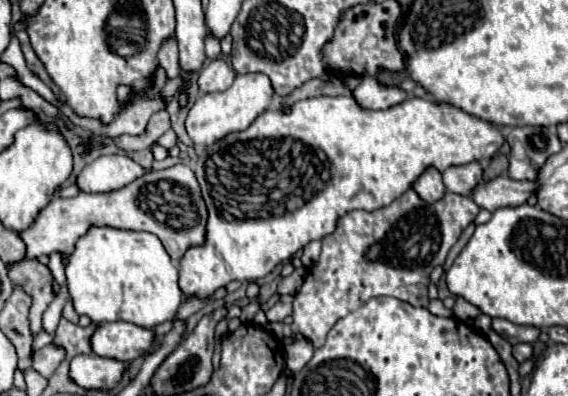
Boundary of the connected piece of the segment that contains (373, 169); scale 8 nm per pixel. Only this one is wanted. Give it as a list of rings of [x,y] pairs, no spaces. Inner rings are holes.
[[[341,95],[341,97],[311,97],[311,99],[301,99],[297,103],[293,103],[289,107],[289,111],[283,109],[267,109],[263,111],[245,131],[239,133],[231,133],[225,135],[223,139],[219,139],[213,145],[201,147],[199,149],[199,159],[195,165],[195,175],[197,181],[201,185],[203,191],[203,199],[207,203],[209,209],[209,223],[207,223],[207,243],[201,247],[191,247],[179,265],[179,287],[183,287],[183,293],[189,295],[199,295],[203,299],[207,299],[213,291],[217,291],[219,287],[225,287],[229,281],[247,277],[247,281],[255,281],[265,277],[267,273],[271,273],[279,263],[283,263],[285,259],[291,259],[301,247],[305,247],[309,241],[313,239],[323,239],[325,235],[333,233],[337,227],[337,219],[353,209],[365,209],[365,211],[373,211],[379,207],[389,205],[393,199],[397,199],[399,195],[403,195],[403,191],[407,191],[413,181],[427,169],[427,165],[437,167],[439,171],[445,171],[451,165],[465,165],[471,161],[481,161],[481,159],[491,159],[499,147],[503,145],[503,135],[501,131],[497,131],[491,123],[477,119],[465,111],[461,111],[459,107],[453,107],[449,103],[435,103],[431,99],[419,99],[419,97],[409,97],[403,103],[389,107],[385,111],[363,111],[363,107],[359,107],[355,103],[353,95]]]

